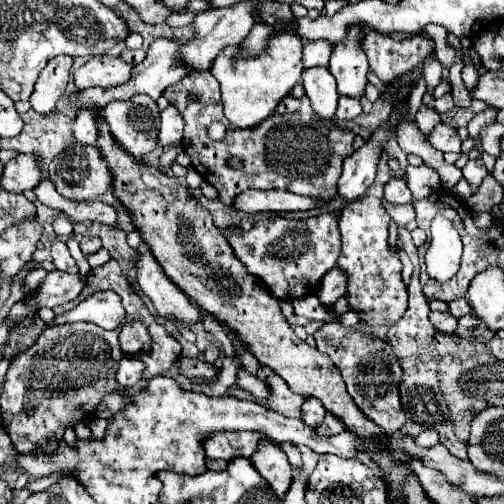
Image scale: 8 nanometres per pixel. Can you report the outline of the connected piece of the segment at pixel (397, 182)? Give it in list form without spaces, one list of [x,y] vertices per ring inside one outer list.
[[[392,177],[386,187],[384,187],[384,199],[388,203],[410,203],[412,201],[412,195],[410,195],[410,189],[406,185],[404,179],[398,179],[398,177]]]

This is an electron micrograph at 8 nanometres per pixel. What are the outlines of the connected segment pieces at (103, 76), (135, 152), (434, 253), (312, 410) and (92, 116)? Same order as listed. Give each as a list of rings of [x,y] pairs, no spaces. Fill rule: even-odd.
[[[92,57],[80,69],[74,71],[74,85],[78,89],[88,87],[112,87],[130,79],[132,65],[118,61],[118,57]]]
[[[136,95],[128,101],[112,101],[104,107],[104,121],[110,125],[114,141],[136,161],[156,147],[160,109],[150,97]]]
[[[438,215],[430,227],[432,241],[426,251],[426,267],[428,275],[436,281],[446,281],[448,275],[454,275],[460,265],[462,255],[462,241],[454,225]]]
[[[308,397],[308,399],[302,403],[302,421],[304,421],[306,425],[310,425],[310,427],[316,429],[318,425],[322,425],[324,417],[326,417],[326,409],[322,407],[322,403],[320,403],[318,399]]]
[[[80,109],[74,121],[74,139],[84,145],[96,145],[98,141],[98,121],[102,113],[94,109]]]

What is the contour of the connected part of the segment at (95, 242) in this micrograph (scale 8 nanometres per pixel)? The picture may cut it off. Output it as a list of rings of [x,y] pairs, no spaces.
[[[82,237],[80,247],[82,247],[84,255],[90,255],[90,253],[96,253],[102,249],[102,241],[100,241],[100,237]]]

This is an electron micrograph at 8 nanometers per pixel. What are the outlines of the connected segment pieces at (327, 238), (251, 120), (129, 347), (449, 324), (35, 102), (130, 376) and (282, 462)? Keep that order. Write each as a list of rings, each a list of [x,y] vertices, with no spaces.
[[[324,213],[318,217],[310,217],[304,221],[294,221],[294,219],[286,219],[286,217],[268,217],[258,221],[248,233],[232,233],[232,227],[226,233],[236,257],[246,265],[248,273],[260,277],[266,287],[270,289],[270,293],[278,299],[284,301],[292,301],[292,299],[300,299],[306,295],[312,295],[318,289],[318,281],[322,279],[322,275],[326,271],[330,271],[332,267],[336,267],[338,261],[338,253],[340,253],[340,233],[338,233],[338,217],[336,213]]]
[[[280,33],[278,41],[272,41],[264,55],[260,57],[248,57],[238,59],[230,63],[228,59],[216,59],[212,65],[212,75],[220,83],[222,91],[222,103],[224,103],[224,115],[234,127],[254,127],[262,123],[278,103],[290,95],[292,87],[300,81],[304,65],[302,65],[302,41],[296,35]]]
[[[130,321],[130,323],[126,323],[126,325],[120,327],[120,349],[126,355],[140,353],[142,347],[148,345],[150,341],[152,339],[150,339],[148,327],[142,321]]]
[[[430,311],[430,321],[438,331],[444,331],[444,333],[454,333],[454,329],[456,329],[456,319],[452,317],[452,313]]]
[[[54,57],[48,61],[35,83],[34,93],[30,95],[30,105],[36,113],[50,113],[56,107],[56,101],[64,95],[70,81],[72,65],[74,57]]]
[[[125,357],[120,361],[116,379],[122,387],[133,387],[142,379],[144,369],[145,366],[141,360]]]
[[[262,435],[262,445],[257,446],[250,461],[254,469],[258,469],[258,473],[270,483],[274,493],[278,497],[284,497],[292,483],[292,471],[282,447],[276,445],[270,437]]]

